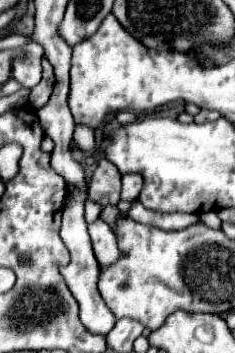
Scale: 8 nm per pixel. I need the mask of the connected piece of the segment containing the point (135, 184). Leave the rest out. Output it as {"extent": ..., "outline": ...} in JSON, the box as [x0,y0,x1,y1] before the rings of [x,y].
{"extent":[122,173,142,201],"outline":[[[136,173],[122,175],[122,199],[136,201],[140,191],[142,191],[142,177],[138,177]]]}

